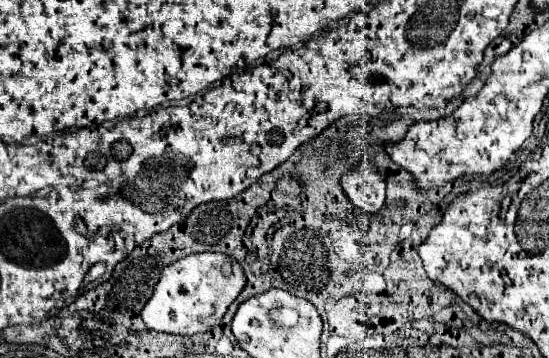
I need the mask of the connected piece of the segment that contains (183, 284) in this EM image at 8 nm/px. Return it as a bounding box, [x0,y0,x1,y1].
[142,252,246,336]

